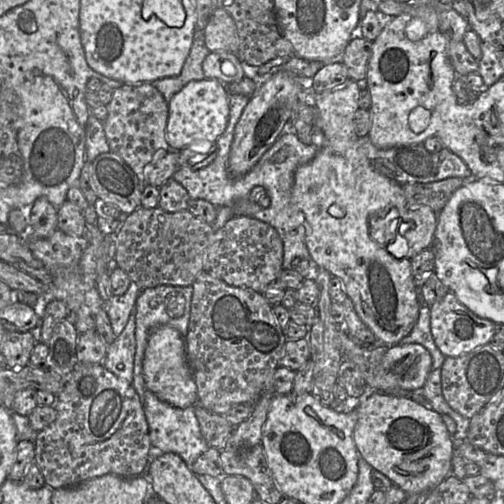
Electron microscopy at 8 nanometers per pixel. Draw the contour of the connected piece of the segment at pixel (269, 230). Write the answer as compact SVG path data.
M234 216L214 232L212 243L205 252L203 271L228 285L263 293L279 277L283 252L283 241L270 224L252 216Z

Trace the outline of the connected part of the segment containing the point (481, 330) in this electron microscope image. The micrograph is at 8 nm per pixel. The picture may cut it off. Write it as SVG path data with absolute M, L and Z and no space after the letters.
M447 292L430 307L430 328L433 341L445 357L458 357L489 343L494 336L494 323L480 318L461 304L455 294Z

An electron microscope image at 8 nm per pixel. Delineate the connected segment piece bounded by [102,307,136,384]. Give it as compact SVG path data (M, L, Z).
M134 307L124 331L107 347L107 354L102 363L110 372L129 384L133 383L136 352L135 313Z

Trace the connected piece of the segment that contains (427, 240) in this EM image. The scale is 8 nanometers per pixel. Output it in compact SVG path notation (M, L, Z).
M428 206L406 207L399 211L402 216L399 232L405 236L408 242L405 258L411 259L422 250L431 247L437 226L438 212Z

